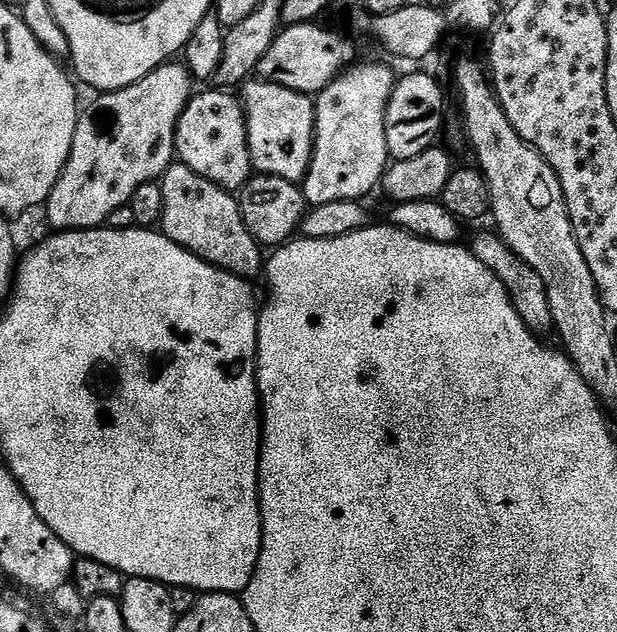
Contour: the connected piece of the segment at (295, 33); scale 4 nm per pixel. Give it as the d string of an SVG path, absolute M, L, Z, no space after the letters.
M320 22L290 24L278 31L259 64L259 79L281 84L295 92L319 94L328 83L345 71L346 66L357 59L356 48L350 41L343 40L338 33L322 25Z

